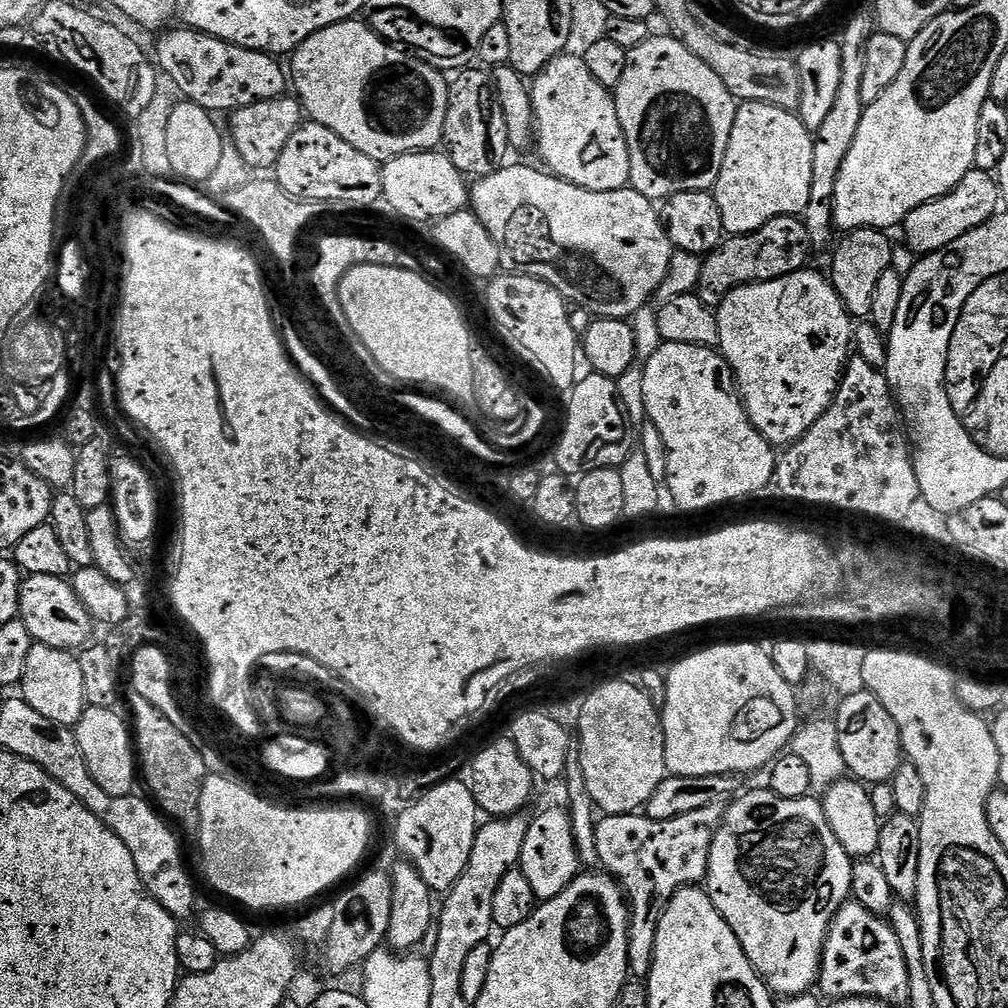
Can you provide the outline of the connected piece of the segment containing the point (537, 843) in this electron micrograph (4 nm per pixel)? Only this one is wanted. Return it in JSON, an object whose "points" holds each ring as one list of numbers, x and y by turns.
{"points":[[563,807,552,808,533,819,528,825,526,842,522,842,522,854,518,865,522,874,526,874,537,901,543,902,562,894,566,886,581,871,582,865,576,852,574,830,569,813]]}

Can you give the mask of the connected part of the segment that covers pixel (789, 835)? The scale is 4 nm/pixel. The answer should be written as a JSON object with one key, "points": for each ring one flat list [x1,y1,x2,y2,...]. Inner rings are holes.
{"points":[[771,790,746,792,727,807,724,823,716,831,706,891,765,984,781,997,797,996,817,987,828,930,840,907,852,896,854,860,838,842,819,799,803,796,791,800]]}

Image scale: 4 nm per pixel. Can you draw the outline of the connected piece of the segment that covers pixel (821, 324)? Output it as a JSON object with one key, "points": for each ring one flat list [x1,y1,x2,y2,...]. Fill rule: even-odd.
{"points":[[801,270,782,278,744,284,724,295,715,309,720,335,718,349,724,361,732,367,736,387,748,411,748,420,773,446,787,446,801,440,810,426,826,414,840,386,844,367,853,355,852,324,854,318,846,310,831,279,820,272]]}

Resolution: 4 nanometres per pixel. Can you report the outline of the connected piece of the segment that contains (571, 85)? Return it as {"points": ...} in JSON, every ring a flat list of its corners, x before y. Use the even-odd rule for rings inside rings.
{"points":[[568,55,555,56,531,81,532,105,536,119,535,151,540,151,540,156,544,159,543,167,547,171,579,188,609,192,629,187,630,150,626,146,622,122,618,122,618,110,613,93,603,88,594,78,594,74,586,70,583,55]]}

